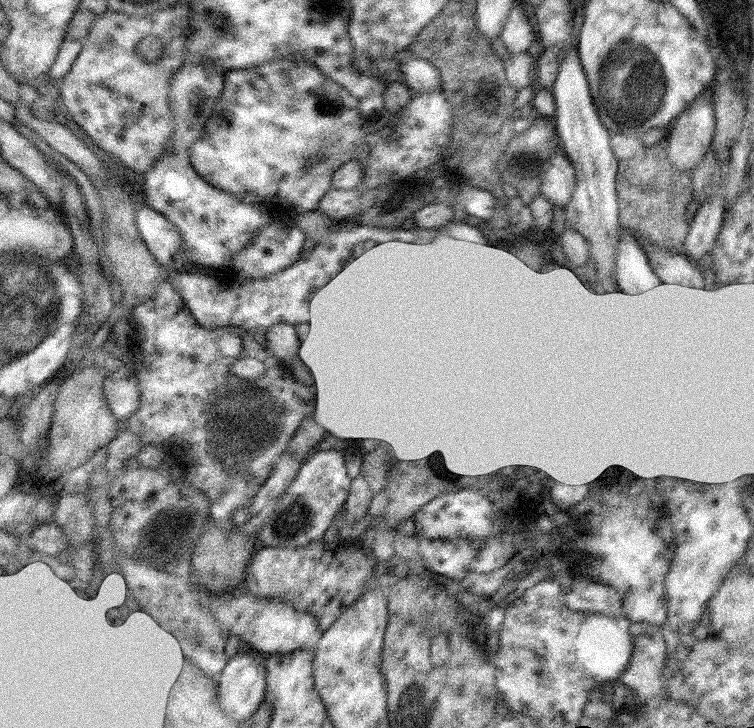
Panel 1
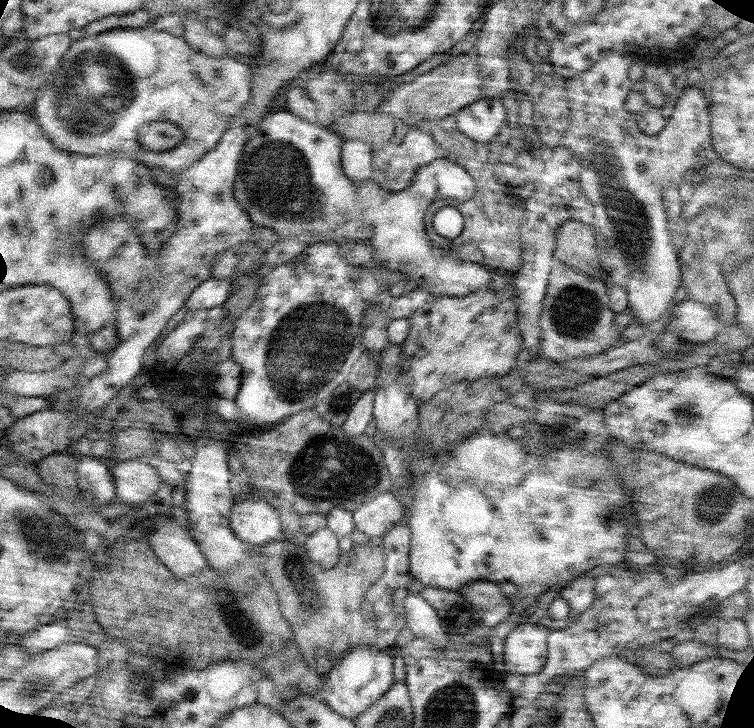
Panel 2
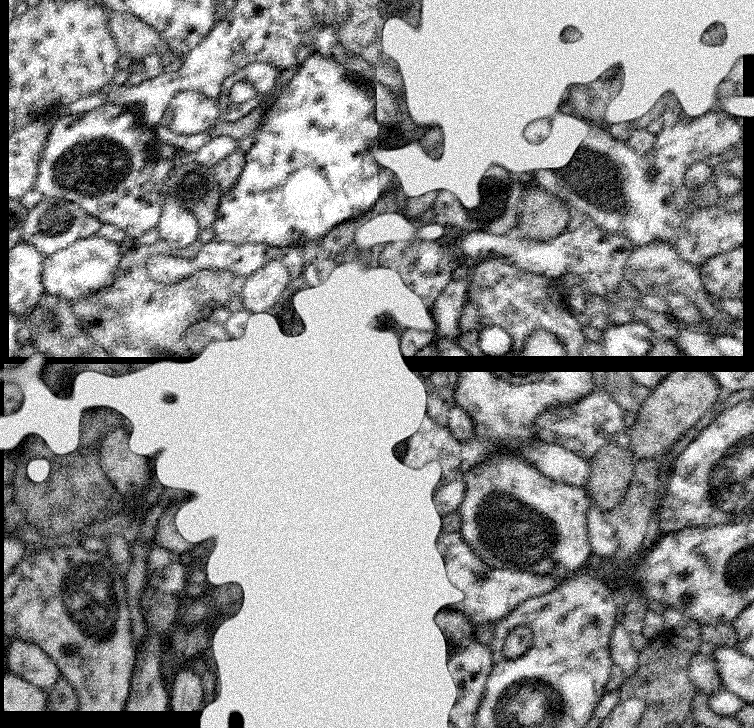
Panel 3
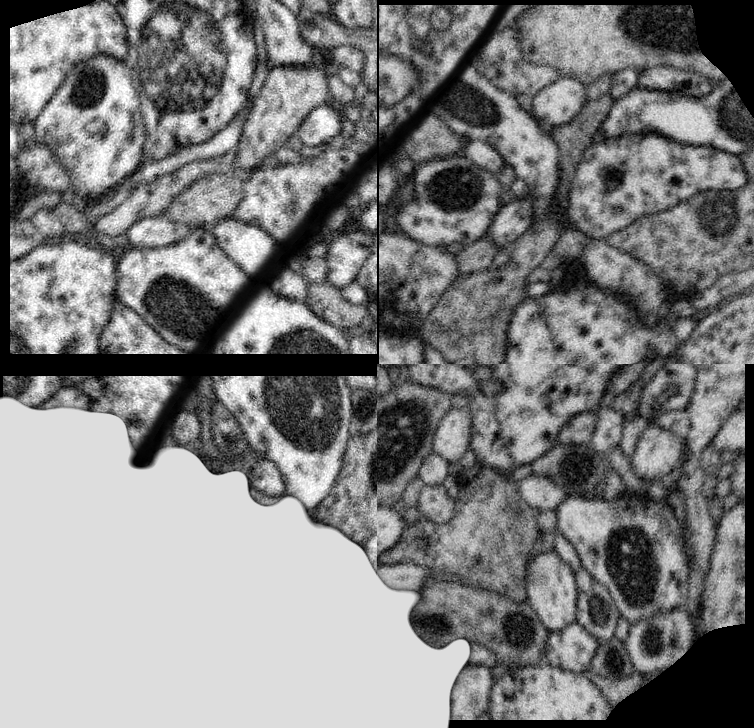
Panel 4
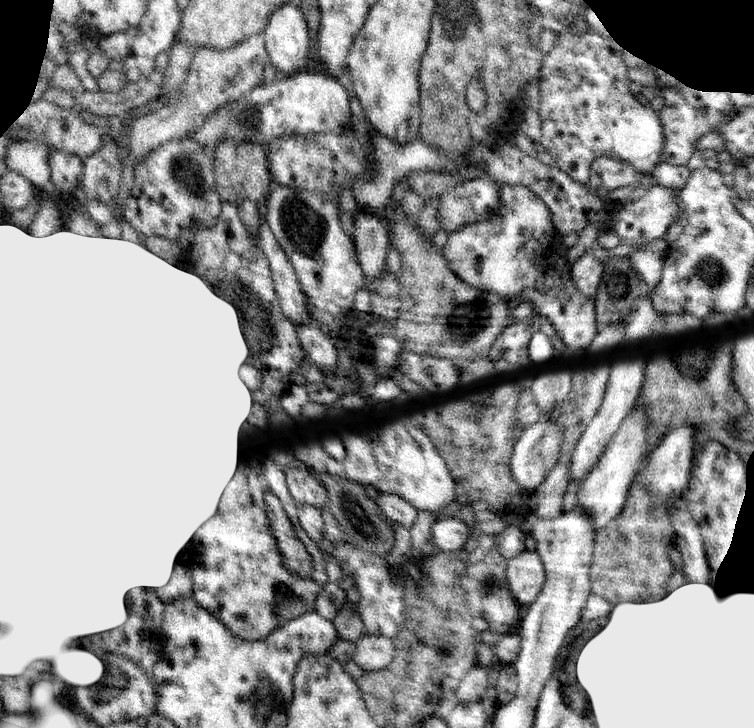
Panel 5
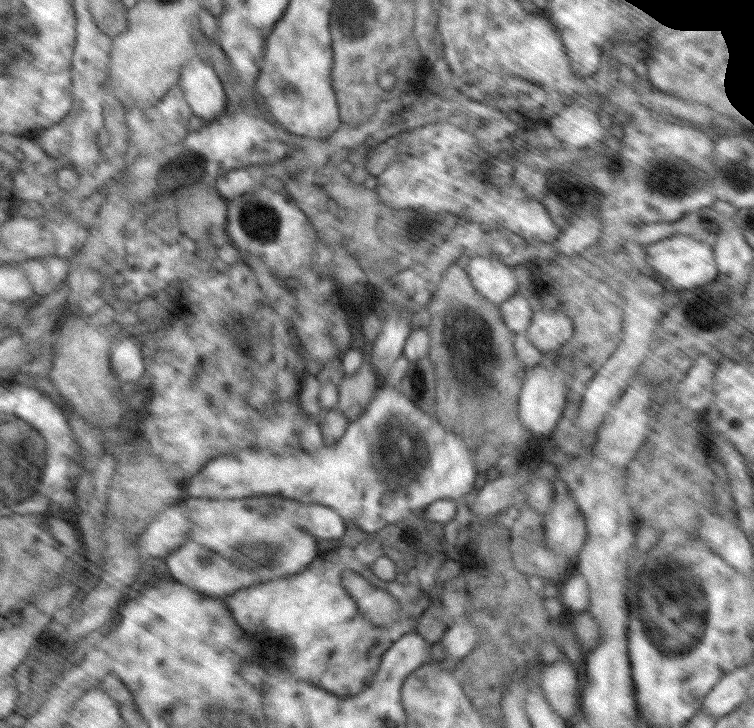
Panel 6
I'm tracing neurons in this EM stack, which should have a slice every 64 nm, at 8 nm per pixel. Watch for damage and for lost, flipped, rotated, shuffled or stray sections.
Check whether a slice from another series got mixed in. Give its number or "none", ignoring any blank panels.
none

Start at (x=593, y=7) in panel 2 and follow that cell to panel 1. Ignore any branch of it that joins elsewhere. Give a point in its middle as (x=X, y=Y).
(x=16, y=514)

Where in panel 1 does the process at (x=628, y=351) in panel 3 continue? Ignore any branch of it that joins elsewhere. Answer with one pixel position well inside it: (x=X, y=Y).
(x=121, y=388)

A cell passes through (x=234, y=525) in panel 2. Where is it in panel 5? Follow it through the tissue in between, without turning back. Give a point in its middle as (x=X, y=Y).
(x=536, y=454)

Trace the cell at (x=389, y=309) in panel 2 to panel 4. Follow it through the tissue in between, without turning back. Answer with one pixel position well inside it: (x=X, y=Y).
(x=348, y=251)

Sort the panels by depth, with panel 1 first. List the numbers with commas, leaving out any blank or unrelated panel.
1, 5, 6, 4, 3, 2

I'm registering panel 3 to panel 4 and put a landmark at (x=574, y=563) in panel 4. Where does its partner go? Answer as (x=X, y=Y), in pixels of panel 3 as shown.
(x=100, y=230)

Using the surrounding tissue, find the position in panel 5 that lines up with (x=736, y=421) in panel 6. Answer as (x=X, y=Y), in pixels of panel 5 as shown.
(x=707, y=517)

